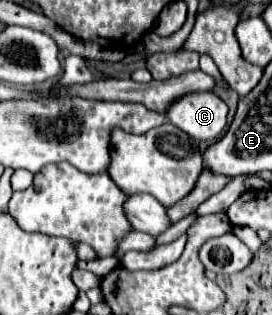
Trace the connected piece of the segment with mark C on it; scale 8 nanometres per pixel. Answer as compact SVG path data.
M191 93L171 105L169 121L195 141L217 141L227 125L227 105L213 93Z

